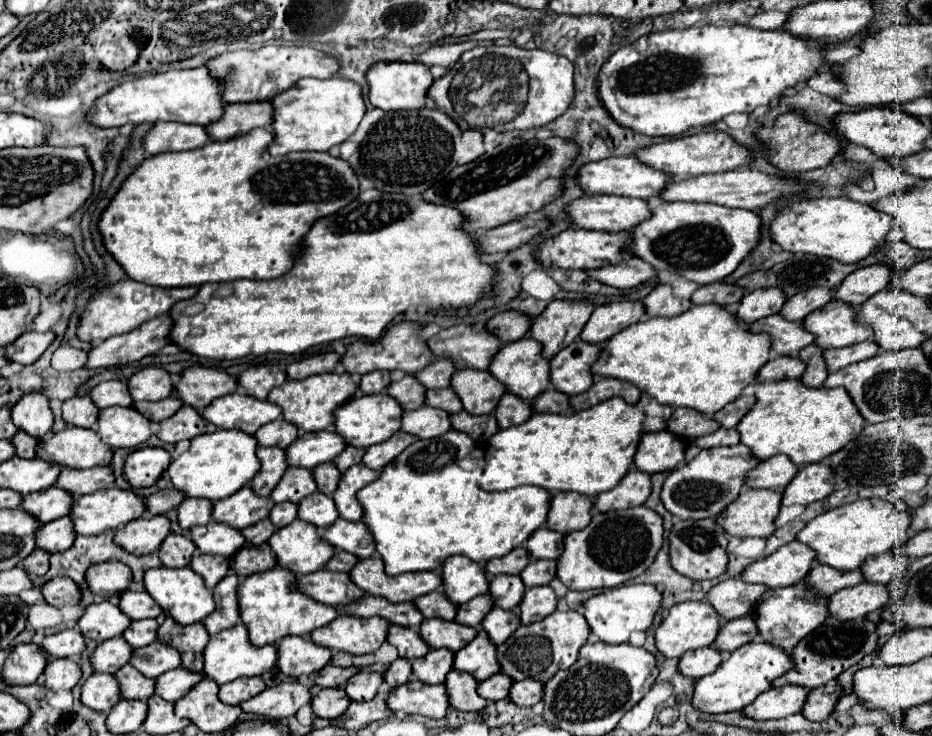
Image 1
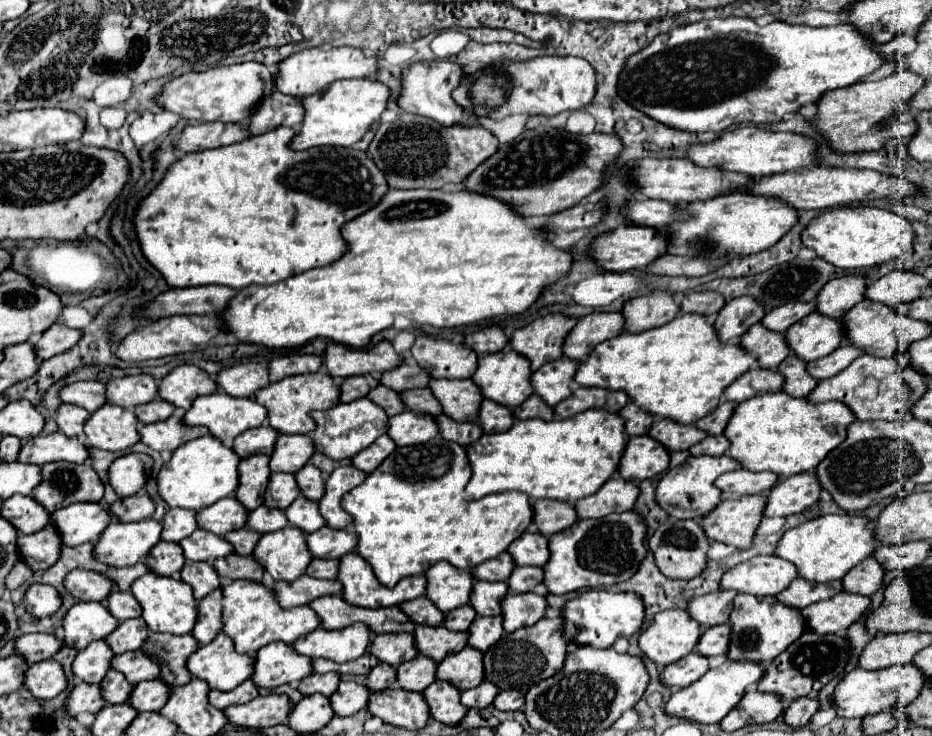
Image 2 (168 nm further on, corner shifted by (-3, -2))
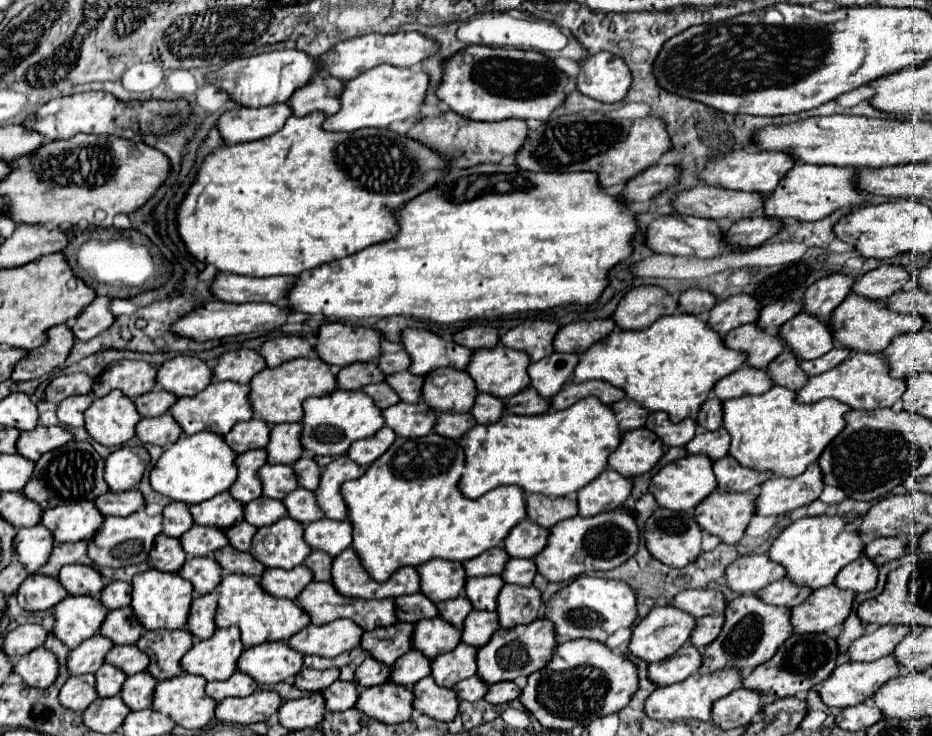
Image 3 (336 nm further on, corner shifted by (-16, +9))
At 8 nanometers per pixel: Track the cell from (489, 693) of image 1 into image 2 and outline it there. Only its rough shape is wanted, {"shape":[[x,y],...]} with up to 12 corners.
{"shape":[[491,683],[461,693],[465,707],[485,709],[499,693]]}

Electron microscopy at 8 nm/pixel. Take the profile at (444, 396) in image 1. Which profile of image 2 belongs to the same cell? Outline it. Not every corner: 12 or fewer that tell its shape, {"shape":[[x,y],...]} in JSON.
{"shape":[[427,389],[399,393],[409,411],[441,415]]}

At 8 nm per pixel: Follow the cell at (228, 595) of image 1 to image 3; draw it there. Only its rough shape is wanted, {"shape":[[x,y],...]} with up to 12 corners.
{"shape":[[216,592],[192,602],[188,630],[206,640],[216,632]]}

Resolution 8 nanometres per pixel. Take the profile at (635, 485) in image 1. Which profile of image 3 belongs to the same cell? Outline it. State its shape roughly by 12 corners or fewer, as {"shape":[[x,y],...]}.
{"shape":[[606,468],[578,494],[580,516],[620,508],[632,480]]}

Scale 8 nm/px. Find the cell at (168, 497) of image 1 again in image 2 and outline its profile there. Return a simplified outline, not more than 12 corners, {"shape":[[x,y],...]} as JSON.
{"shape":[[139,493],[107,505],[121,523],[149,519],[155,503]]}

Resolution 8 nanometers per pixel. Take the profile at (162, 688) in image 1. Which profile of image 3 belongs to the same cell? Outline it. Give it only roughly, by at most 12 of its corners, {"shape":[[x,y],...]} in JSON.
{"shape":[[148,672],[128,676],[120,696],[128,708],[152,706],[152,680]]}

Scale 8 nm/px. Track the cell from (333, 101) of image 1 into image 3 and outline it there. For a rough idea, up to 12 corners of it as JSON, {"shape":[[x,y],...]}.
{"shape":[[386,64],[344,82],[328,132],[418,116],[428,76]]}

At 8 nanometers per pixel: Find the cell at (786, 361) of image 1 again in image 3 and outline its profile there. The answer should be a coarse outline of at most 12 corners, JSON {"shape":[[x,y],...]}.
{"shape":[[744,364],[734,374],[716,382],[720,400],[742,394],[764,394],[766,370]]}

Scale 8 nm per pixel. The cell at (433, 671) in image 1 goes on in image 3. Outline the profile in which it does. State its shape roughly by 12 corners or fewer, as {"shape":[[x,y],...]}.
{"shape":[[406,652],[392,664],[390,682],[414,686],[432,674],[430,658]]}

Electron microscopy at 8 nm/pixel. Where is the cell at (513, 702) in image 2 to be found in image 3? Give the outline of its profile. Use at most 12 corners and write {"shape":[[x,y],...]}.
{"shape":[[516,682],[492,684],[490,704],[506,704],[520,696]]}

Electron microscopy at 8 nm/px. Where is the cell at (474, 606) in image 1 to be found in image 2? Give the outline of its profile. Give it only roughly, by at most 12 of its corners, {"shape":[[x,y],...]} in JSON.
{"shape":[[469,605],[445,613],[443,625],[449,631],[467,631],[475,619]]}

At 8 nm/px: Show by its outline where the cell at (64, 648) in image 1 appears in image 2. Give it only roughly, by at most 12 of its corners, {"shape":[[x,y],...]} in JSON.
{"shape":[[49,633],[15,639],[15,651],[27,663],[51,659],[63,643]]}

